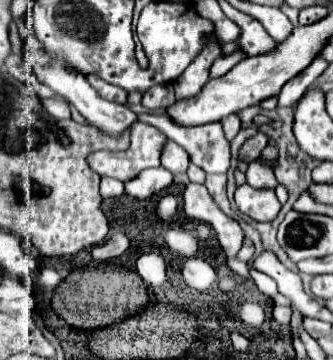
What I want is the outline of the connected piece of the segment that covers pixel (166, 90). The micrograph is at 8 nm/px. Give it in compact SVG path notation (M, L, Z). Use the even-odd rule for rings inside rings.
M162 84L162 86L152 86L144 96L142 96L142 106L146 110L158 110L158 108L168 108L174 104L174 88L172 84Z

